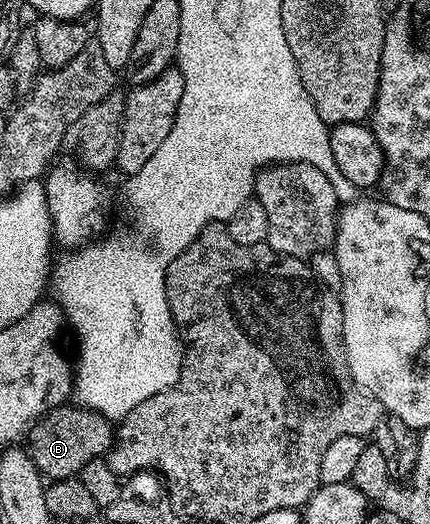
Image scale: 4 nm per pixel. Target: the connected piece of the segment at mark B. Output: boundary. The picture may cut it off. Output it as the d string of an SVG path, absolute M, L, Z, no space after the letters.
M63 406L61 408L53 408L48 415L43 416L28 433L28 451L30 457L33 458L38 471L42 473L47 481L69 480L77 477L82 468L93 460L100 460L105 457L106 453L114 446L116 439L116 428L111 421L99 412L91 412L89 408L81 406Z

